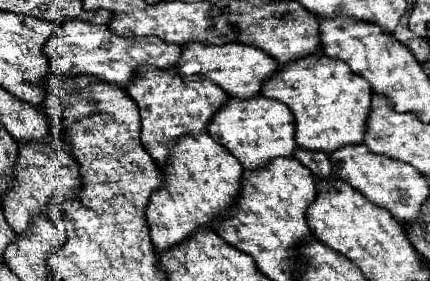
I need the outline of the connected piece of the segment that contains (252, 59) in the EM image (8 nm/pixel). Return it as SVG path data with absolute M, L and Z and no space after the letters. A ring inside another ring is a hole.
M191 42L189 46L183 46L183 54L177 62L177 72L183 76L189 76L193 80L213 80L217 86L221 86L229 96L249 100L261 94L261 86L273 78L277 72L277 62L263 50L257 50L253 46L245 46L239 42L229 42L225 46L207 46Z

